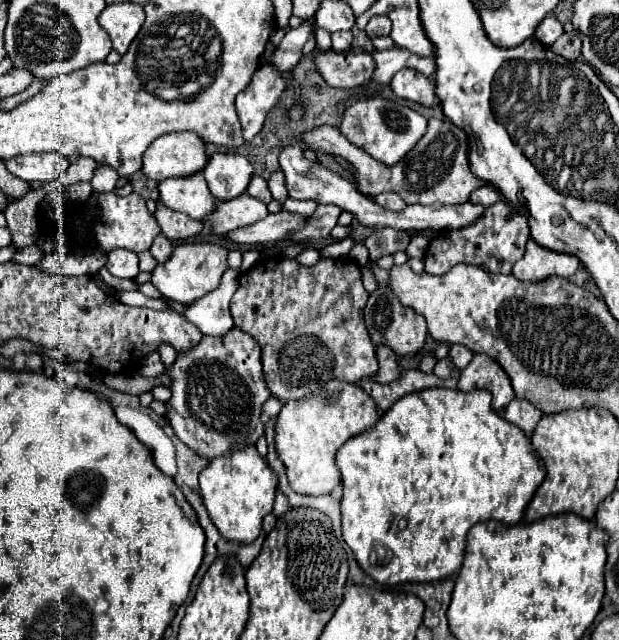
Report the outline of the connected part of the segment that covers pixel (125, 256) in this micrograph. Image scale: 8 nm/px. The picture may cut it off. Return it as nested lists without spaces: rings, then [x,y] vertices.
[[[113,249],[113,251],[109,251],[109,255],[107,255],[105,267],[107,267],[109,273],[115,275],[115,277],[135,279],[137,273],[139,273],[137,263],[139,263],[139,261],[137,261],[137,255],[135,255],[135,253],[125,251],[125,249]]]

